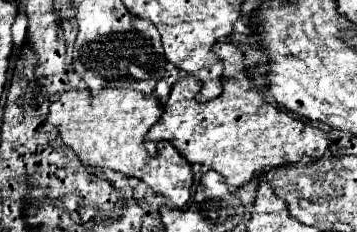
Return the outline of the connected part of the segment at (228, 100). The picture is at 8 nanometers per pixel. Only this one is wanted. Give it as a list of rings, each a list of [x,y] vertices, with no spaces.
[[[217,43],[213,51],[223,59],[223,93],[213,101],[195,103],[195,95],[201,91],[201,81],[197,77],[183,77],[177,81],[165,103],[165,113],[145,135],[147,149],[149,141],[169,141],[191,165],[207,165],[221,173],[231,191],[247,185],[263,167],[291,165],[301,161],[303,155],[313,159],[325,155],[331,145],[327,133],[317,127],[305,127],[303,121],[267,102],[250,81],[239,47],[233,43]]]

